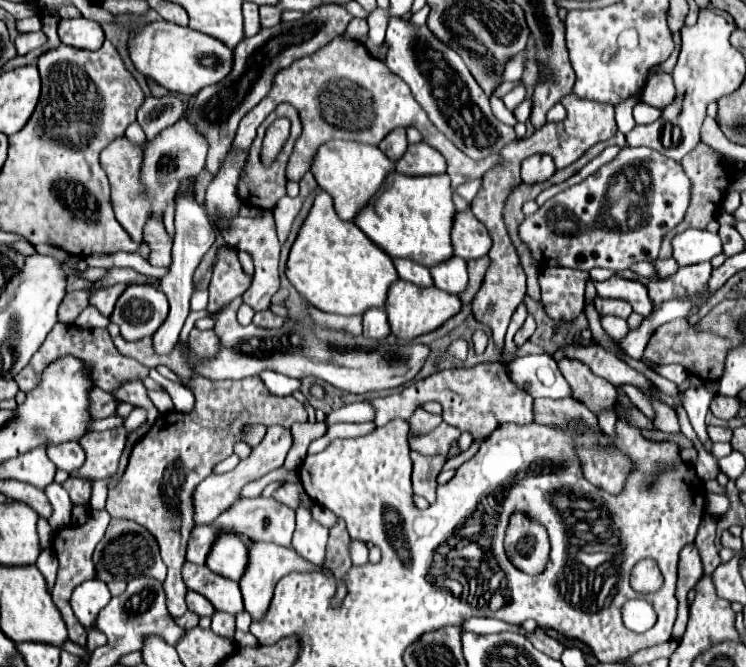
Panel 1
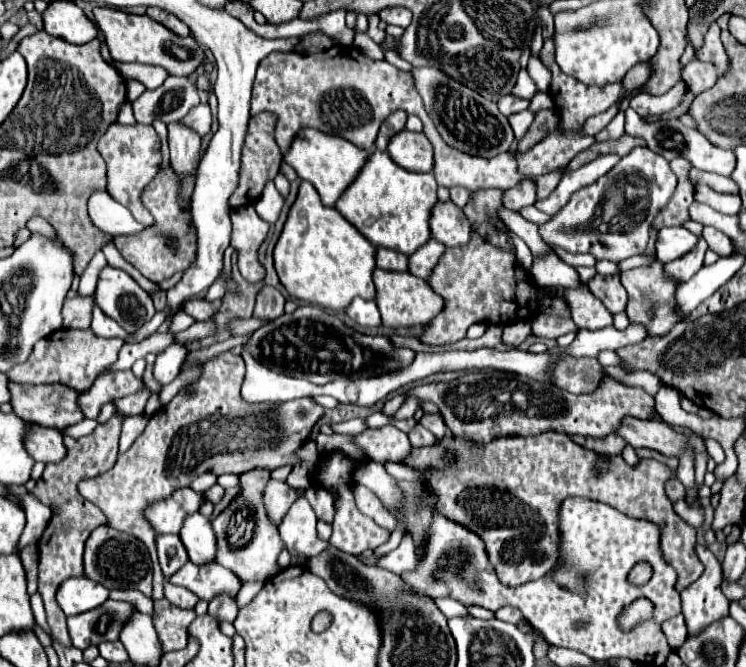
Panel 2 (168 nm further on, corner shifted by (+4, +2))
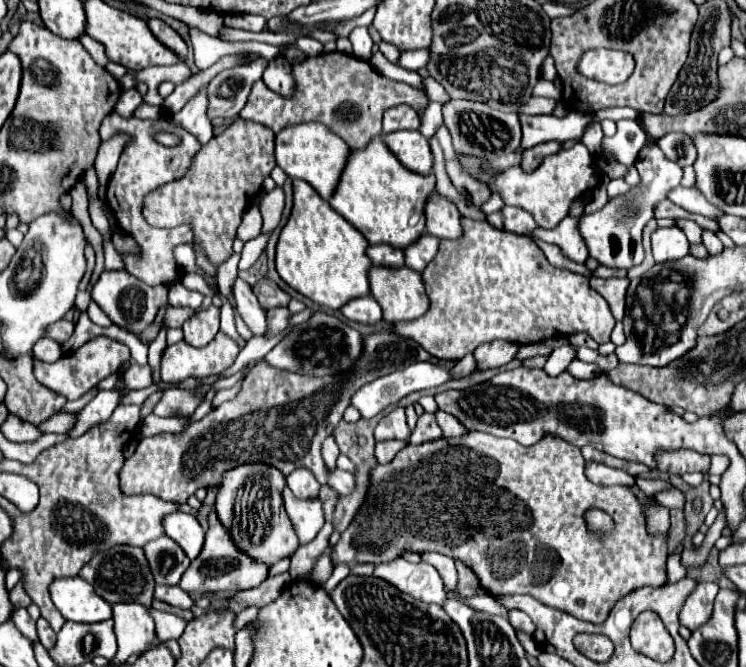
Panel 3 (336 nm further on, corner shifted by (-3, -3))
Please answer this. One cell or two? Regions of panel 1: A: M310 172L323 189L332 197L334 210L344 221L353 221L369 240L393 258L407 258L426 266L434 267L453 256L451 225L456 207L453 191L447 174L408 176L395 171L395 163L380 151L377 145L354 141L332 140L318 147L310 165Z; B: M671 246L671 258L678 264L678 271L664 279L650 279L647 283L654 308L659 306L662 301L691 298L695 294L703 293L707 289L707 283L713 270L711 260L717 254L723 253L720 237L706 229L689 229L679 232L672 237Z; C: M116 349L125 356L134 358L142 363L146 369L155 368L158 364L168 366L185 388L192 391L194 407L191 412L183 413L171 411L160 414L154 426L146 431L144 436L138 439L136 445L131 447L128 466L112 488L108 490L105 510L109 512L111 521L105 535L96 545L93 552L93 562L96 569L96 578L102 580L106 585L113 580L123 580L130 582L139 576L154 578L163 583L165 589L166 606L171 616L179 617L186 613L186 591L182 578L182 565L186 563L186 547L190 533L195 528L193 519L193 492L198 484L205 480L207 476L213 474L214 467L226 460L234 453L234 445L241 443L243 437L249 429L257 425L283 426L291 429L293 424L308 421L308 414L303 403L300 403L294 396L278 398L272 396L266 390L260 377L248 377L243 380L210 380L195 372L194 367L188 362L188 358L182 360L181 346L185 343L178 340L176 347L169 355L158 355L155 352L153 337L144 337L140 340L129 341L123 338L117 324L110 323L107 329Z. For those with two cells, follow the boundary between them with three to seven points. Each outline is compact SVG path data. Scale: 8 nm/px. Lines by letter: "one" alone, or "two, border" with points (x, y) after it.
A: two, border (394, 171), (391, 170), (385, 176), (383, 182), (353, 217), (353, 220)
B: two, border (710, 261), (707, 260), (678, 267)
C: two, border (111, 519), (133, 520), (153, 537), (166, 567), (162, 582)

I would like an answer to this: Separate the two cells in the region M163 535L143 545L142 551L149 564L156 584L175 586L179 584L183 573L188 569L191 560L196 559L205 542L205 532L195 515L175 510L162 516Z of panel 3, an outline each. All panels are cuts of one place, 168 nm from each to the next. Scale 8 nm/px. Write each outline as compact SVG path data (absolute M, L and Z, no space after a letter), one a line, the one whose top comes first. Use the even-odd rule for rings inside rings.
M175 510L162 516L163 535L173 539L189 560L196 559L205 542L205 532L195 515Z
M164 535L143 545L142 551L156 584L178 585L191 564L181 547Z

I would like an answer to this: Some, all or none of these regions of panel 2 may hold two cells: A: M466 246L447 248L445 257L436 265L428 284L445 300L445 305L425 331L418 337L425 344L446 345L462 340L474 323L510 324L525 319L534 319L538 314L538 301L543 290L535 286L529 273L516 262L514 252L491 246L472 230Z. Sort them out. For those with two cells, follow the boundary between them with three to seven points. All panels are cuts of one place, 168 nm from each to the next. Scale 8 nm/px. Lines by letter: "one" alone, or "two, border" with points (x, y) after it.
A: one

